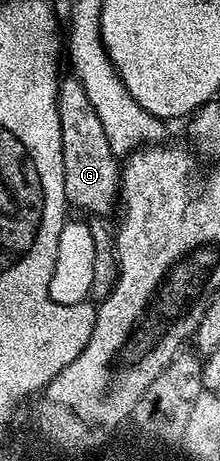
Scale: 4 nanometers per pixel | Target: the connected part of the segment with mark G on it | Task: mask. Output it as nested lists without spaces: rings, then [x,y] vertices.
[[[68,74],[60,81],[58,90],[58,118],[62,130],[62,170],[64,171],[64,199],[69,205],[81,208],[84,212],[93,212],[93,217],[108,218],[118,204],[120,195],[121,161],[114,153],[102,130],[94,106],[82,90],[82,82]]]

